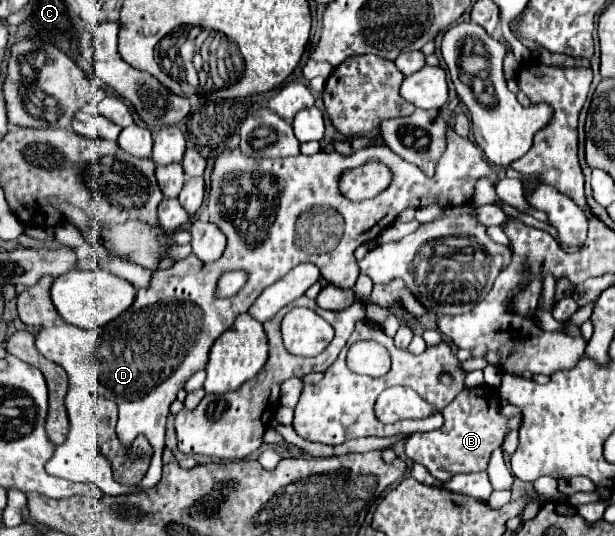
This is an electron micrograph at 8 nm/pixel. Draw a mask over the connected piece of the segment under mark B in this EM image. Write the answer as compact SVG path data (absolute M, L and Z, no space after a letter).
M488 388L488 398L476 396L474 390L464 390L444 408L444 426L434 432L416 432L406 440L406 456L412 462L426 466L426 470L446 482L460 472L482 472L490 462L490 454L502 444L506 436L506 416L500 414L498 392Z

